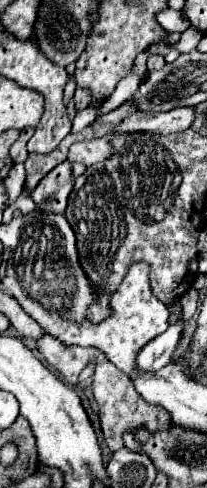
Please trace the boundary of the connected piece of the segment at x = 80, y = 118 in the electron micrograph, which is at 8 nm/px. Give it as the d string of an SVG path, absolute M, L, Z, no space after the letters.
M85 108L85 110L79 110L77 114L75 114L75 118L73 118L73 126L71 126L71 132L81 132L85 126L89 126L93 120L95 120L95 116L97 116L97 110L99 108Z

